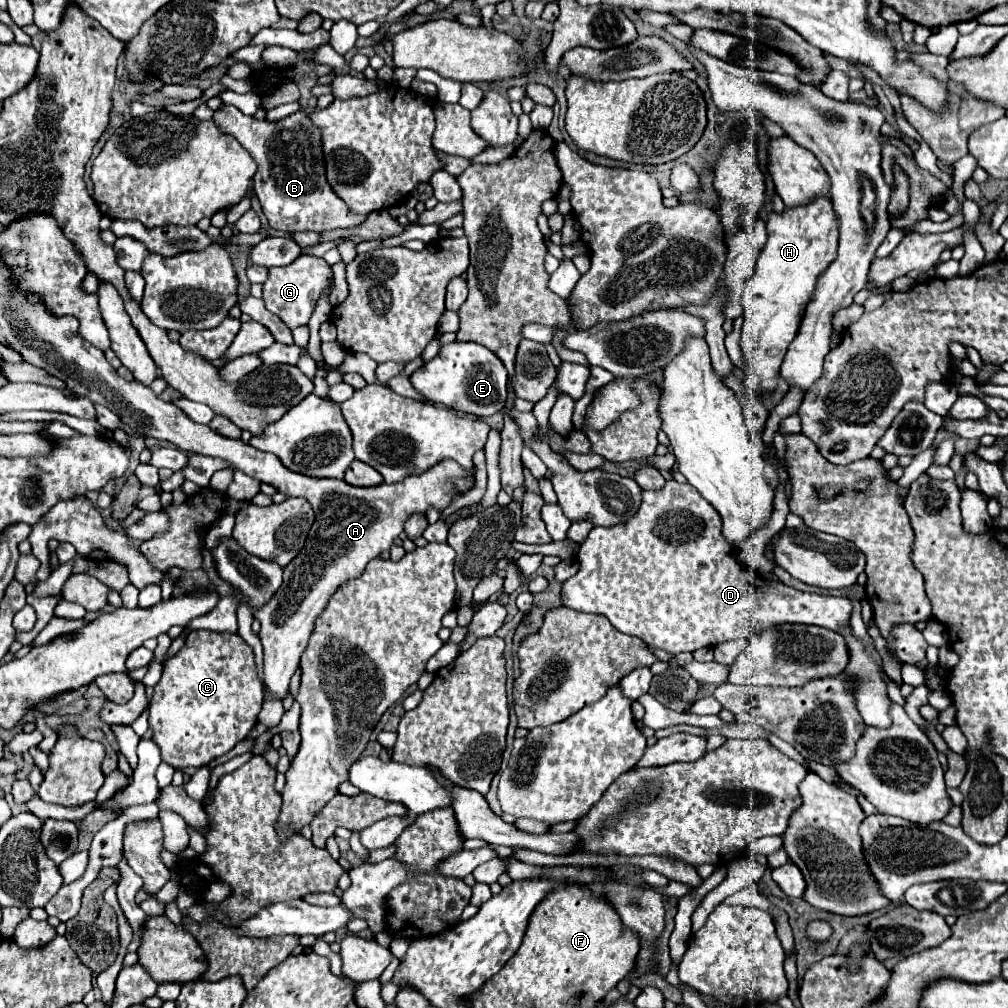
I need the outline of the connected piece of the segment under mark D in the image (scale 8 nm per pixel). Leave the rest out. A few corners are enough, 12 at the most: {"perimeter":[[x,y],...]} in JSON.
{"perimeter":[[688,483],[592,527],[574,611],[668,653],[784,623],[850,599],[756,576]]}

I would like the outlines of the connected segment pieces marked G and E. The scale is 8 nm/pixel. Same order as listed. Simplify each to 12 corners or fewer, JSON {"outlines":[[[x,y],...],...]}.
{"outlines":[[[300,255],[268,269],[266,309],[290,329],[306,325],[332,277],[324,259]],[[452,341],[410,375],[428,401],[486,417],[508,373],[478,343]]]}

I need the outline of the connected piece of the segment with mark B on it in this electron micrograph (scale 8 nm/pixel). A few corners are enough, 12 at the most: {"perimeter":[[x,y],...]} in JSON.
{"perimeter":[[222,105],[212,121],[258,165],[272,229],[356,227],[324,179],[320,129]]}

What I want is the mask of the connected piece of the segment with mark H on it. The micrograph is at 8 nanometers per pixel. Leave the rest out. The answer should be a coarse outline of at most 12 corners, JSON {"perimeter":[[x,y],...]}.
{"perimeter":[[820,195],[770,211],[744,285],[750,397],[772,393],[838,217]]}

